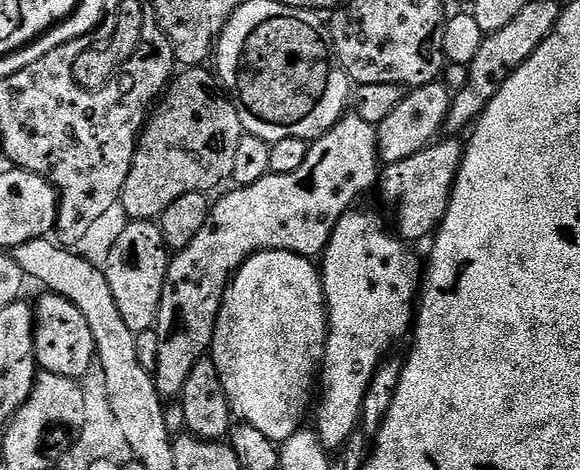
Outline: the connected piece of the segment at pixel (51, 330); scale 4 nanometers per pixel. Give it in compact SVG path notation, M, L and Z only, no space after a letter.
M45 293L35 303L33 344L37 349L37 366L41 371L59 373L59 377L81 381L92 367L94 370L97 346L91 325L87 325L87 317L83 317L83 313L66 295Z

